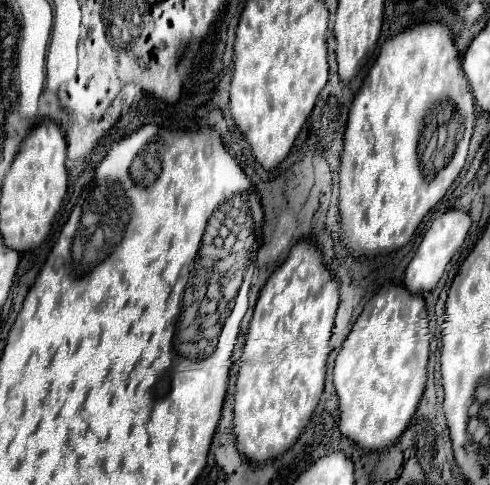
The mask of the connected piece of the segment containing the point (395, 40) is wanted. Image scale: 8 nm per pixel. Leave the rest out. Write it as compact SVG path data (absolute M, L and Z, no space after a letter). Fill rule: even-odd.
M436 20L436 22L410 26L382 44L376 62L372 64L358 94L352 100L352 106L348 112L348 124L344 132L344 152L342 152L342 162L340 162L342 240L354 254L376 256L380 252L392 252L392 250L402 248L410 240L410 236L414 234L422 218L428 214L428 210L434 204L438 204L438 200L446 194L446 190L458 178L466 162L472 128L470 132L466 132L464 136L466 140L462 142L462 148L458 148L454 158L444 168L444 174L438 174L432 182L426 182L422 176L416 146L418 146L420 132L424 128L426 112L442 100L462 102L466 94L468 94L468 80L462 72L462 62L458 58L458 48L452 38L452 32L444 22Z

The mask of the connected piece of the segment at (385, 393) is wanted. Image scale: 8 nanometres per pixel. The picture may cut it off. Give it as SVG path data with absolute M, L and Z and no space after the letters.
M384 284L366 302L362 314L352 326L348 338L336 356L334 366L334 388L340 398L340 432L354 440L364 450L384 450L392 446L406 430L426 386L426 364L428 364L428 312L424 298L410 294L404 286Z

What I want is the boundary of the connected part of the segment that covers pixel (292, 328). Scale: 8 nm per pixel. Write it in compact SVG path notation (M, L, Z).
M300 240L264 284L254 316L250 320L234 396L234 436L238 450L252 462L266 462L286 452L308 424L324 390L330 336L338 308L338 280L322 262L322 252L310 242Z

